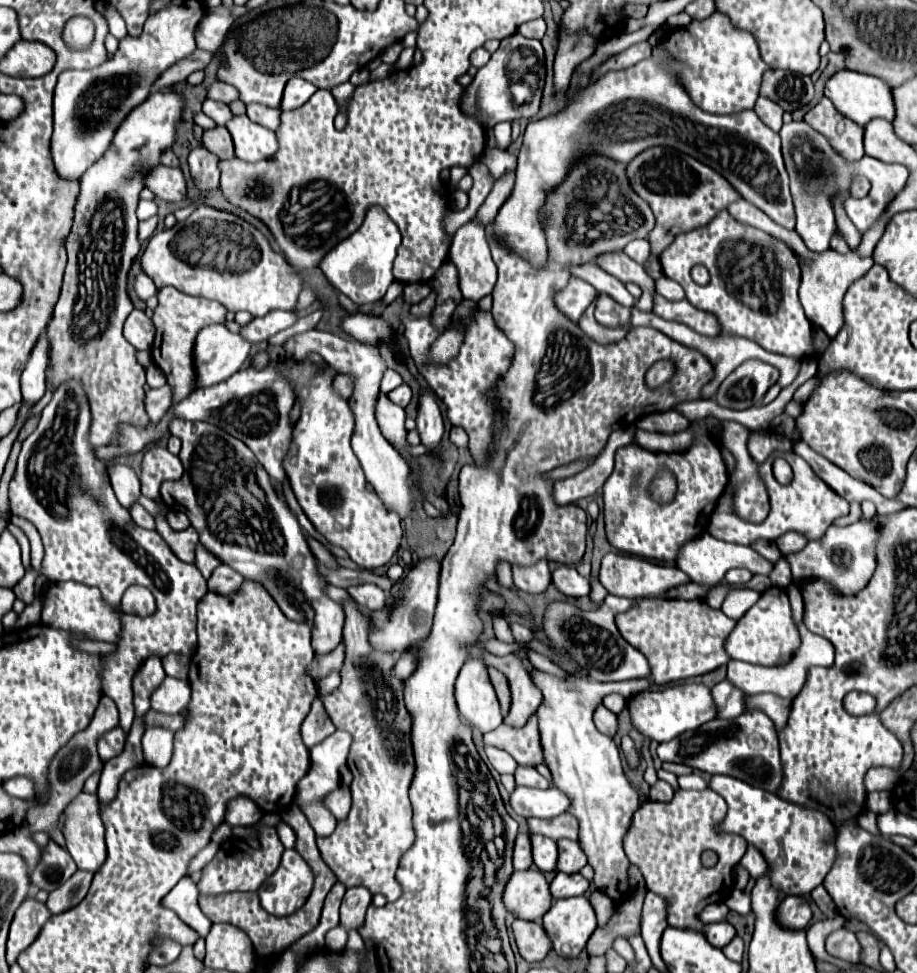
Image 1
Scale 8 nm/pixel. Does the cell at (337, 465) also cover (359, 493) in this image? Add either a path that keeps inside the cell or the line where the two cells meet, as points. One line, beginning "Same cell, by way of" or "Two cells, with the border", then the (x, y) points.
Same cell, by way of (357, 493)

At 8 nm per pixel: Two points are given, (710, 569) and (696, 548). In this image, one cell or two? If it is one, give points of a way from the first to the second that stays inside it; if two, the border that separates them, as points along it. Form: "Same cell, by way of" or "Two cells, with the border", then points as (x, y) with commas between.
Same cell, by way of (700, 559)

